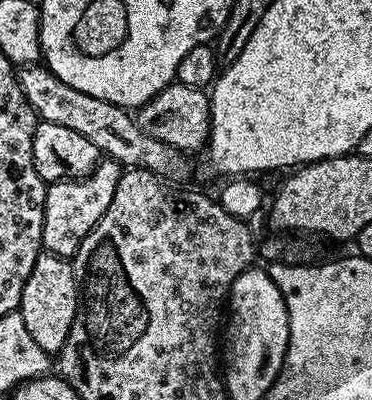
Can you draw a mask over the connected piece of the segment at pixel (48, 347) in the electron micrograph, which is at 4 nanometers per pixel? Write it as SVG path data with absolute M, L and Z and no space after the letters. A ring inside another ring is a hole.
M40 253L38 260L34 260L26 288L22 288L18 311L22 320L26 320L26 328L30 331L31 338L38 343L38 348L42 348L50 356L59 355L66 344L66 336L70 336L77 305L78 279L73 263L57 254Z

